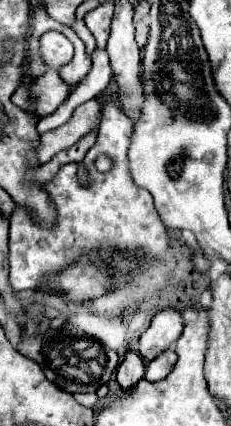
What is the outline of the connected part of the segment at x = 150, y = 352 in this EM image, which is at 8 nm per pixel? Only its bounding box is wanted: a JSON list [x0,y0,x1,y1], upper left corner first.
[140,307,184,363]

